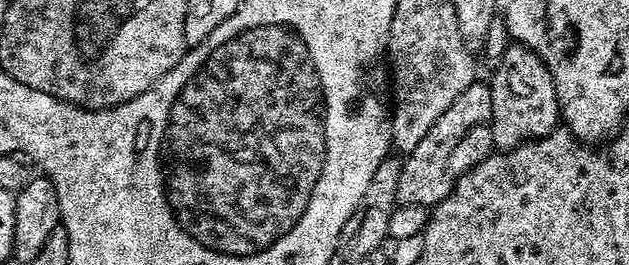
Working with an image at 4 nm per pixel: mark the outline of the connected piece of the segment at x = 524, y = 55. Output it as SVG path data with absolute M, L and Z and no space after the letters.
M514 43L509 46L497 67L492 69L493 80L488 81L491 90L491 134L494 149L510 152L528 140L539 140L542 136L551 134L558 127L561 107L555 94L555 82L547 70L547 66L533 53L530 48Z

